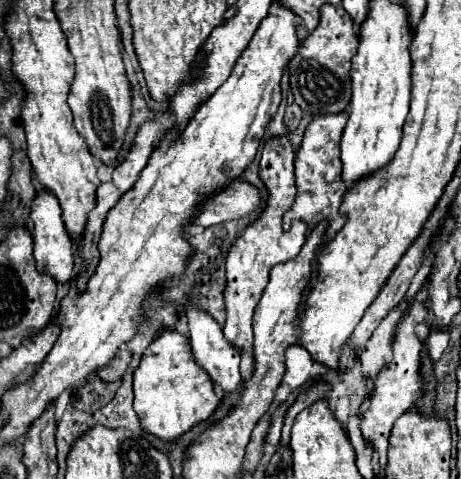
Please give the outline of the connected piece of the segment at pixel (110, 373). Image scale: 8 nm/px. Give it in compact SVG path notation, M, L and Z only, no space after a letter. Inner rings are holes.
M121 346L119 352L117 352L117 356L105 368L101 368L97 374L107 384L115 382L115 380L121 380L121 376L125 374L129 362L131 362L131 350L129 350L129 346Z

